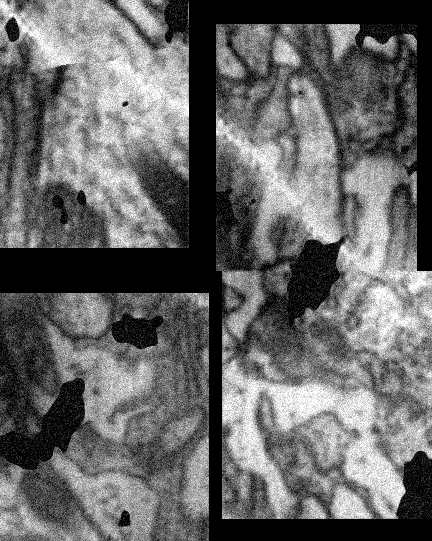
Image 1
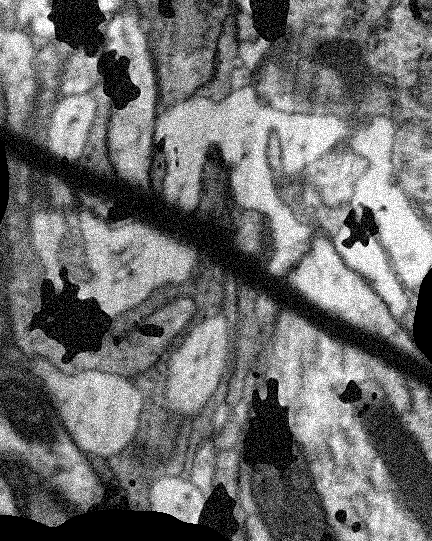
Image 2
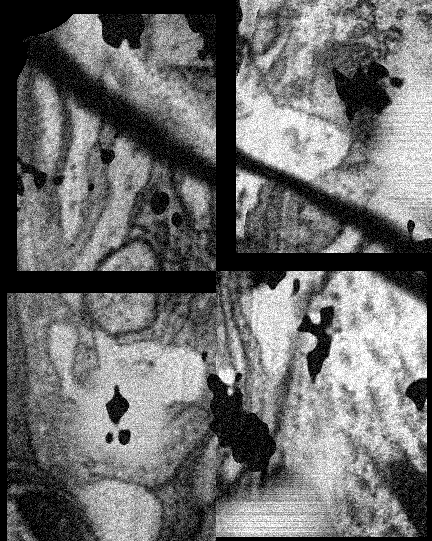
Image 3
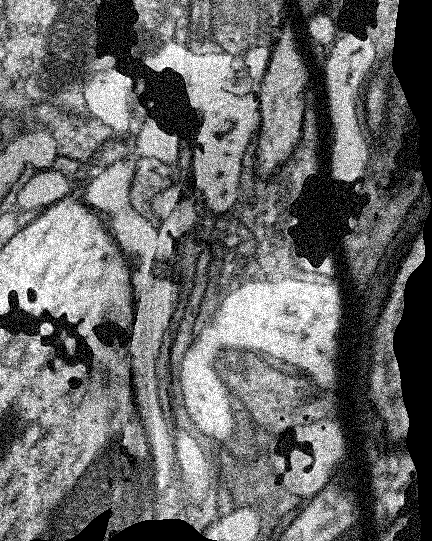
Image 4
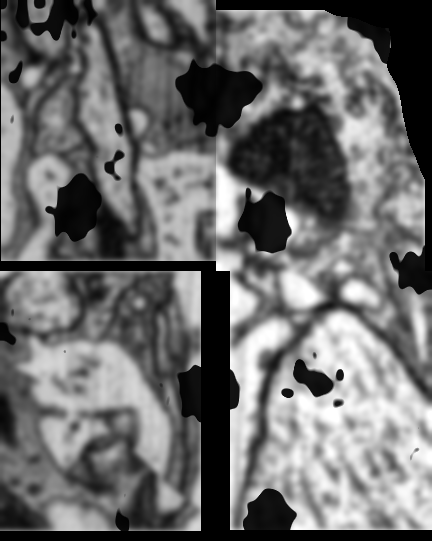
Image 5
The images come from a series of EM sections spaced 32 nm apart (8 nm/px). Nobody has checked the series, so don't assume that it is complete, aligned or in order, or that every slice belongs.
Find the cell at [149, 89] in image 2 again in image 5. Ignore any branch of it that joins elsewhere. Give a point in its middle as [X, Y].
[100, 113]

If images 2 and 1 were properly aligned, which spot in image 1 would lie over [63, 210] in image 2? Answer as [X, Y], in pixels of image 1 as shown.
[34, 323]

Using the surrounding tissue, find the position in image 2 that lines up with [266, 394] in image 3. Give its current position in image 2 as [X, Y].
[256, 346]

